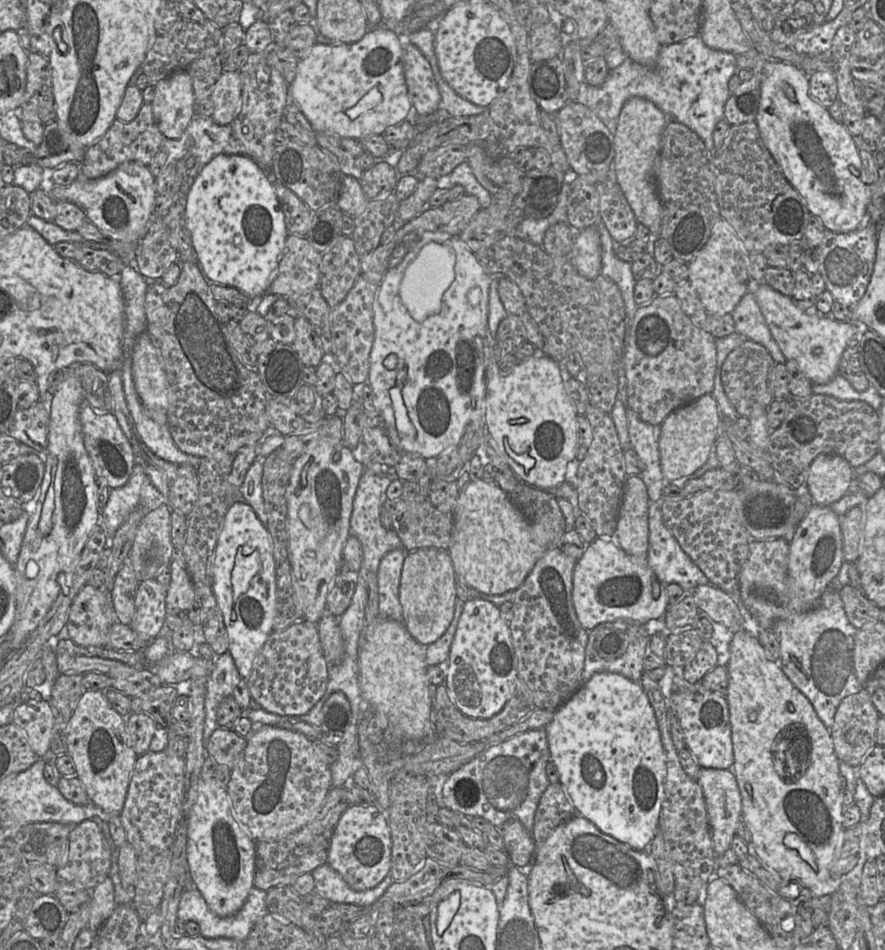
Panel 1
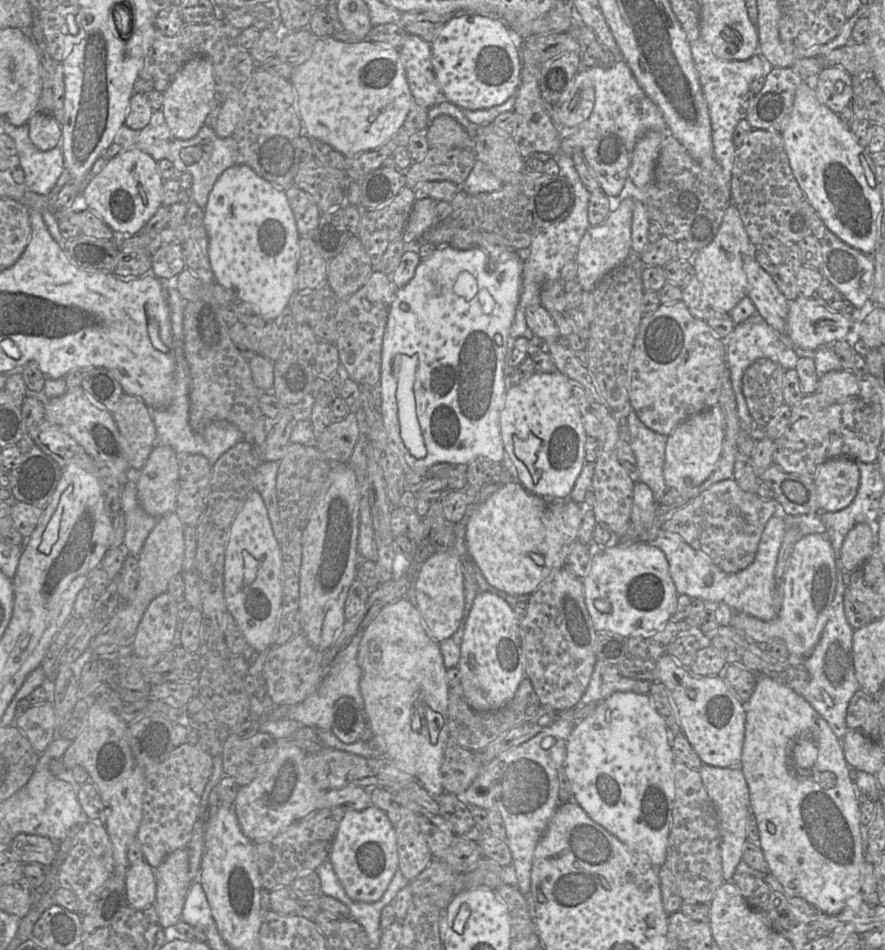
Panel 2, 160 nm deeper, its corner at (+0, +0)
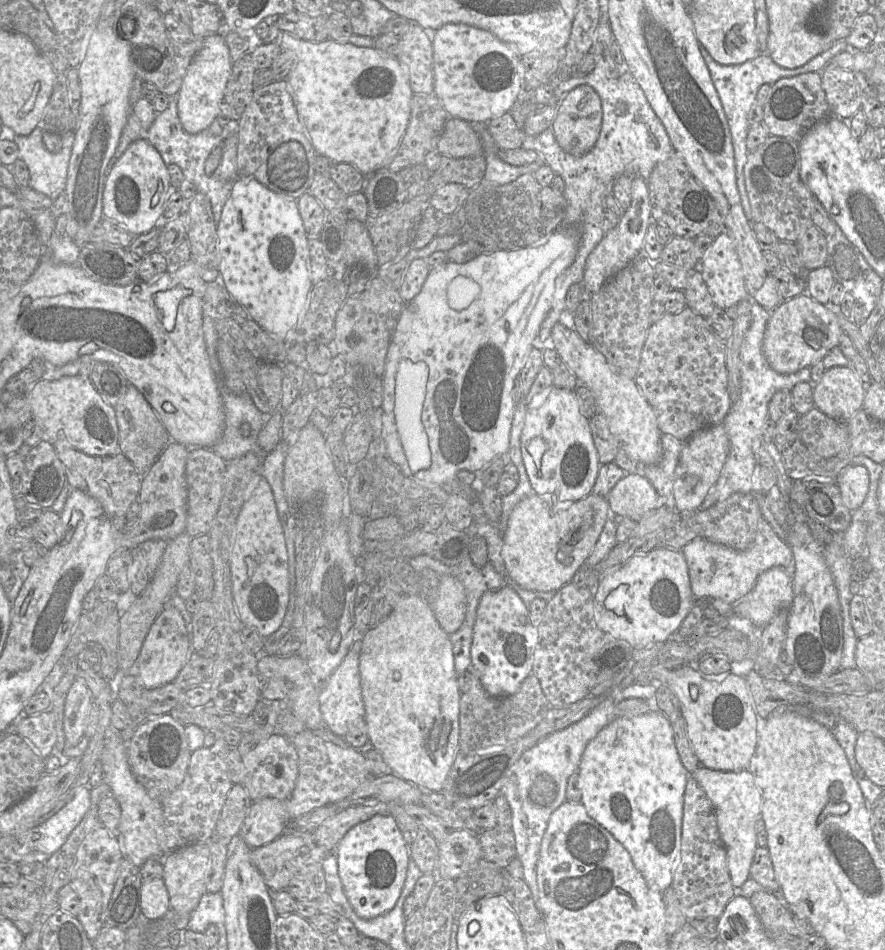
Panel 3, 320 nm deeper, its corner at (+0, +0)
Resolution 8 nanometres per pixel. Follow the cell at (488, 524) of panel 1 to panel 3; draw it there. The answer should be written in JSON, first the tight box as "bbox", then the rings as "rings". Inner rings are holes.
{"bbox":[501,493,610,591],"rings":[[[535,493],[525,497],[512,510],[503,533],[501,555],[507,571],[522,588],[558,591],[585,566],[610,517],[607,498],[594,493],[571,501],[546,502]]]}

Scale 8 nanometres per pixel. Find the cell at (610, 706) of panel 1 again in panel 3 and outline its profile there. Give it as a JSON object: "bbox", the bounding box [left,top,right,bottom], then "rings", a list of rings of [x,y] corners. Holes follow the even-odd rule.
{"bbox":[577,710,691,892],"rings":[[[651,710],[642,715],[615,718],[587,744],[577,773],[581,802],[588,815],[627,849],[650,887],[661,892],[669,888],[681,848],[684,791],[691,774],[681,763],[671,724],[663,712]]]}

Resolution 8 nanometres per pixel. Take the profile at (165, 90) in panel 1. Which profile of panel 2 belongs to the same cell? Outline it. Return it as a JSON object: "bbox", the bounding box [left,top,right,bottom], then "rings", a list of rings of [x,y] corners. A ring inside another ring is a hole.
{"bbox":[161,56,215,140],"rings":[[[196,56],[186,62],[163,92],[161,111],[171,133],[180,140],[193,138],[205,125],[215,99],[213,63],[207,56]]]}

